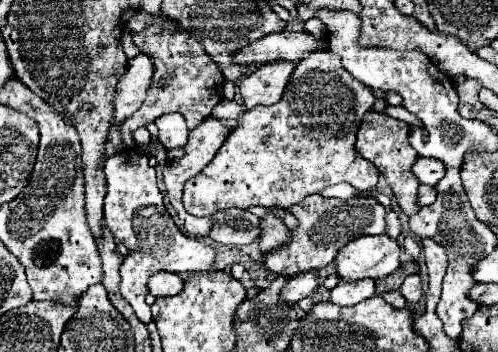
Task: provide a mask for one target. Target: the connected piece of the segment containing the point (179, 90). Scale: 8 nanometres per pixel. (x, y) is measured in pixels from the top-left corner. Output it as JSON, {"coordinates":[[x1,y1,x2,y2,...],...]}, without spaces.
{"coordinates":[[181,26,175,28,175,32,167,32,167,28,149,28,145,34,135,34,133,42,137,44,139,50,147,50,145,54,149,54,153,58,155,64,155,76,151,82,151,88,147,92,147,100,145,104,127,120,123,120,123,124,119,124,119,132,123,132,123,144,125,148,133,148,133,130,147,126,149,122,155,122,155,118,159,118,161,114,169,114,169,112,179,112,185,116,187,120,187,128,193,130,195,126,199,126,213,110,213,106,223,98,223,74,219,70,219,66,211,60,211,56,207,56,207,52,203,50,203,46,193,40]]}

